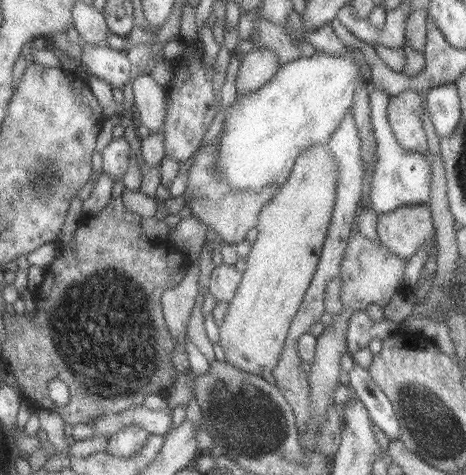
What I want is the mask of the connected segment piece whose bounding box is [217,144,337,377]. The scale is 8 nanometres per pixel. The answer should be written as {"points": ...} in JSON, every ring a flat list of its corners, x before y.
{"points":[[328,145,311,146,295,160,286,182,258,213,255,226,258,239,251,244,252,248,245,260,246,269,220,324,217,342,224,351,224,360,246,374,262,377,263,370,271,372,278,364,290,323,299,311,326,240,335,201,336,175,337,168,330,156]]}

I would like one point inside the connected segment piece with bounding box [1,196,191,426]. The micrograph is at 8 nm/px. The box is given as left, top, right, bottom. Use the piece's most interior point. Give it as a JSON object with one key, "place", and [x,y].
{"place":[101,304]}

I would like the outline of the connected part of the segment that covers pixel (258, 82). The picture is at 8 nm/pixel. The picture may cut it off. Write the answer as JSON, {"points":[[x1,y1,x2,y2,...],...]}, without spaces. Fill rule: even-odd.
{"points":[[267,46,247,47,234,79,237,93,250,93,262,88,279,68,276,55]]}

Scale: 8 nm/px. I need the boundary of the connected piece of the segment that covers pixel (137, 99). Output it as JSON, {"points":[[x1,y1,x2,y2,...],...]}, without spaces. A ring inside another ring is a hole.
{"points":[[142,74,133,80,133,107,141,118,142,125,148,128,150,135,163,128,167,115,166,91,150,77]]}

